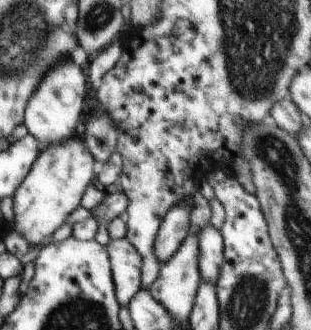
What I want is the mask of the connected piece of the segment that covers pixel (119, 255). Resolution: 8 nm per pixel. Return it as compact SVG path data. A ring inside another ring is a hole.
M126 236L111 239L106 248L109 252L117 301L121 307L127 307L142 287L142 257Z

